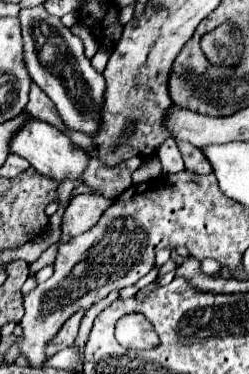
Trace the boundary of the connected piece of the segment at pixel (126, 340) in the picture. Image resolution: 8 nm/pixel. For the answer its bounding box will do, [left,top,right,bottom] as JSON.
[115,313,157,349]

